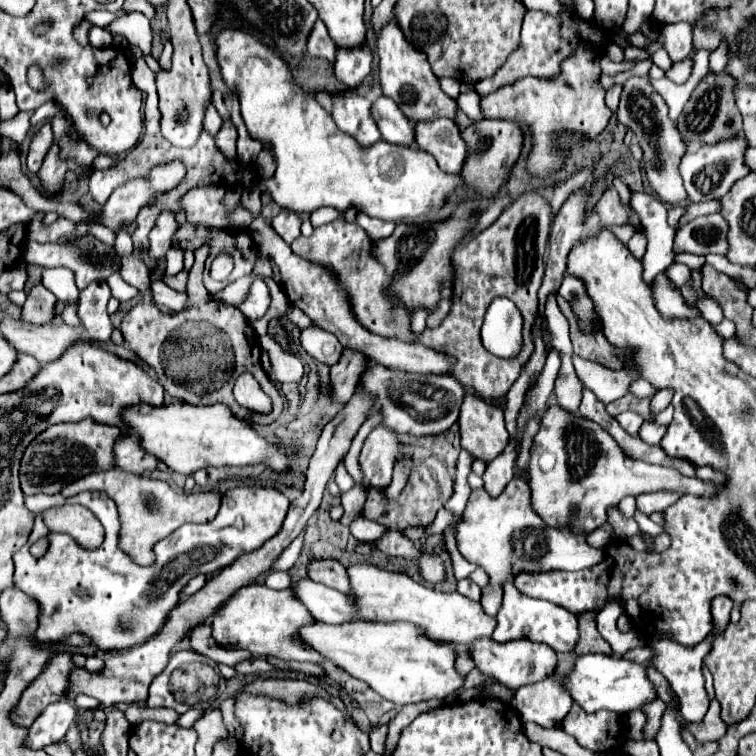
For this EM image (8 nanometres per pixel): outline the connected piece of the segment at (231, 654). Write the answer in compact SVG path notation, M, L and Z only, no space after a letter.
M203 622L191 630L189 650L199 652L201 656L207 656L215 662L223 662L227 666L233 666L239 660L251 656L247 650L225 650L221 644L215 644L215 638L211 636L211 622Z

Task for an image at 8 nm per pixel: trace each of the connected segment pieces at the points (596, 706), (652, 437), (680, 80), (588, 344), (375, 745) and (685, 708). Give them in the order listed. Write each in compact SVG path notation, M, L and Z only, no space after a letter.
M587 654L579 656L575 662L573 672L565 680L567 690L571 692L571 698L581 704L585 712L597 712L597 710L611 710L617 714L629 714L631 710L639 710L645 704L651 704L657 700L655 684L647 678L647 672L641 664L627 660L623 656L603 656L603 654Z
M643 422L643 426L639 428L639 438L647 444L659 444L663 434L665 434L665 428L657 426L653 422Z
M693 52L689 58L685 58L685 60L681 60L681 62L675 62L675 64L665 72L665 78L671 80L671 82L675 82L675 84L685 84L687 78L691 76L693 56L695 56L695 52Z
M557 296L557 304L559 304L561 312L565 314L565 318L568 320L570 340L573 342L575 354L612 370L620 369L623 360L619 356L615 356L615 348L607 342L607 338L601 332L591 334L591 336L581 334L581 330L577 328L577 318L575 318L571 306L567 304L567 300Z
M383 724L383 726L373 726L371 728L371 734L369 734L369 738L371 738L371 750L375 750L375 752L383 752L383 740L386 740L388 732L388 724Z
M713 630L709 636L705 636L699 644L695 644L693 648L685 648L683 644L675 644L671 640L661 640L651 644L651 648L655 650L655 658L651 658L649 662L669 680L673 692L677 694L679 702L681 702L681 716L687 722L699 722L703 720L707 708L709 708L709 698L707 692L703 688L703 674L701 674L701 666L703 666L703 658L705 654L711 650L713 640L721 634L723 630Z

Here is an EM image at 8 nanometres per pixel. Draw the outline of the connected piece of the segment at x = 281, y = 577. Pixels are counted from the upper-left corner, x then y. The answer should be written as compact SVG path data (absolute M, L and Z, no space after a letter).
M288 571L275 572L266 578L266 586L275 590L288 588L293 582L292 576Z

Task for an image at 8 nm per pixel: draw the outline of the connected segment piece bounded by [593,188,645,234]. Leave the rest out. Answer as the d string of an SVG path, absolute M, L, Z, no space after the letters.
M605 188L603 196L599 198L599 202L593 208L593 212L601 218L603 226L611 226L611 224L625 226L625 224L631 224L631 226L635 226L637 232L645 234L643 224L641 224L637 212L631 206L621 204L621 198L619 198L619 194L617 194L615 188Z

